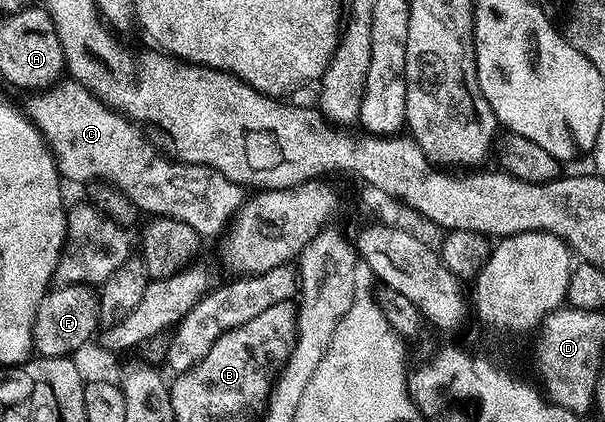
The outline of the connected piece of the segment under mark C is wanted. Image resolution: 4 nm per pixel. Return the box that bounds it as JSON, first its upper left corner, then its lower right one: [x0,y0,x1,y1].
[23,79,243,239]

